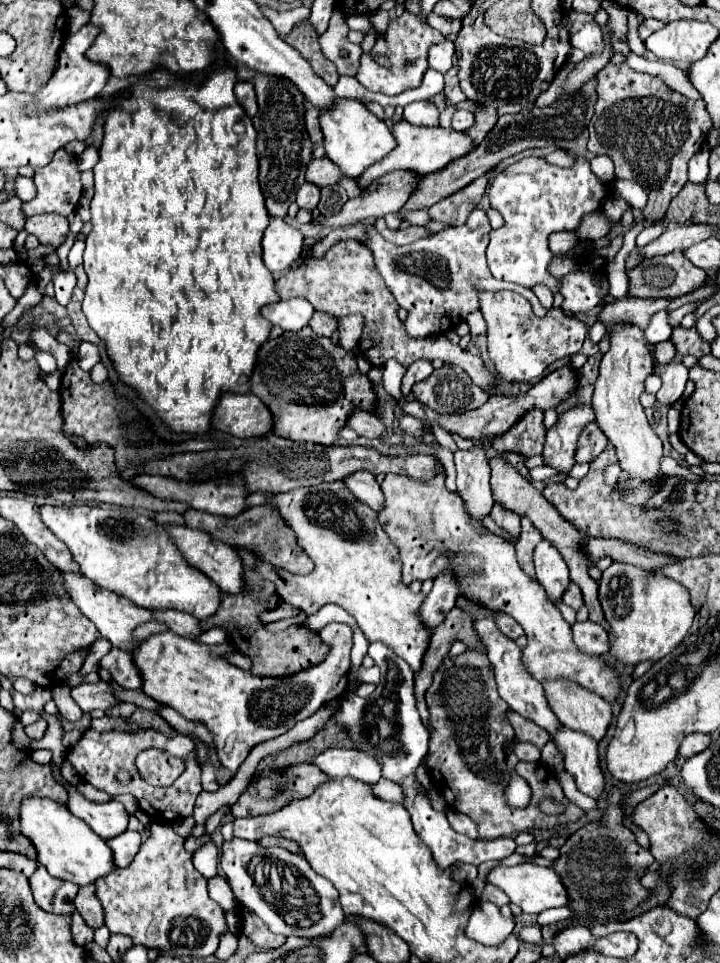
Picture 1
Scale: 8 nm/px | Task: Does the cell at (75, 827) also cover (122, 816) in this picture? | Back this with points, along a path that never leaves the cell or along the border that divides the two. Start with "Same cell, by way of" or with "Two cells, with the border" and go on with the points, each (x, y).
Two cells, with the border (67, 805), (67, 810), (73, 816), (84, 820), (95, 834), (98, 834), (103, 840), (107, 841)

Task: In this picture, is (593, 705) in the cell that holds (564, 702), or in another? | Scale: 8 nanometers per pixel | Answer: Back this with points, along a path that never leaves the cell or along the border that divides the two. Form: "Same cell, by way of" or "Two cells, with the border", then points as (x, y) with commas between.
Same cell, by way of (578, 702)

